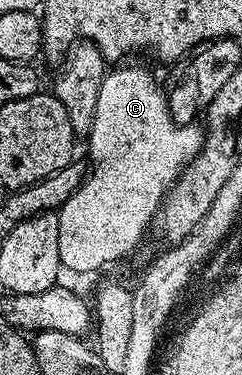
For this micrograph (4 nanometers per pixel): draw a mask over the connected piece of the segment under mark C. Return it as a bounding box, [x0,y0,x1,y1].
[57,63,205,272]

